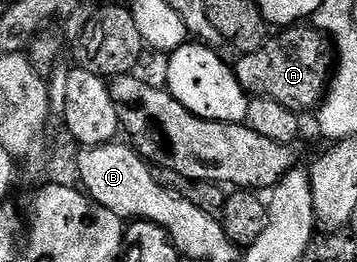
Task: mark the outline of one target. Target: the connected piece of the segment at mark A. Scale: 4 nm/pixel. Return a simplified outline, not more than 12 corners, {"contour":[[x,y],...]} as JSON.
{"contour":[[313,25],[272,34],[233,70],[248,96],[304,113],[335,69]]}

